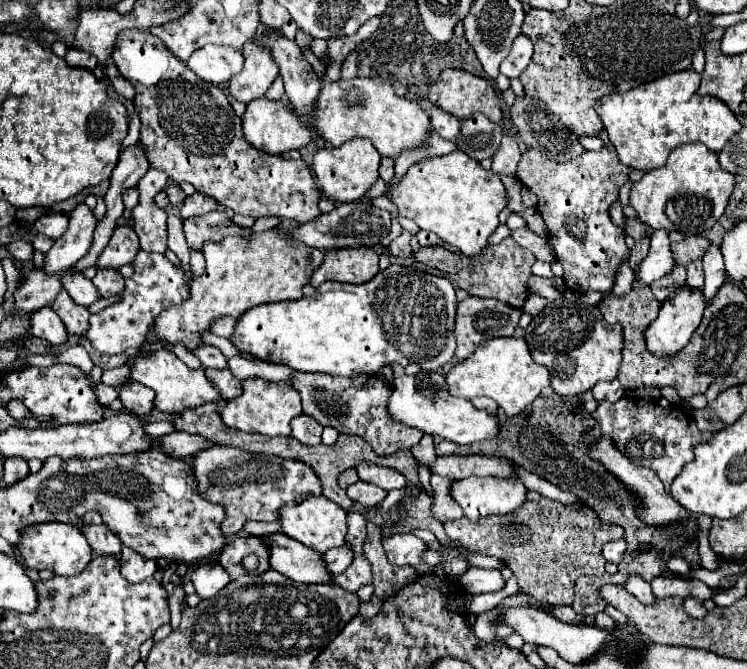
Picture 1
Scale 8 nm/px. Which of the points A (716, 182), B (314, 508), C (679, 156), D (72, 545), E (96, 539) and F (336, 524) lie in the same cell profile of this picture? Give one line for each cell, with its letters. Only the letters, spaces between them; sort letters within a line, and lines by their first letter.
A C
B F
D
E

